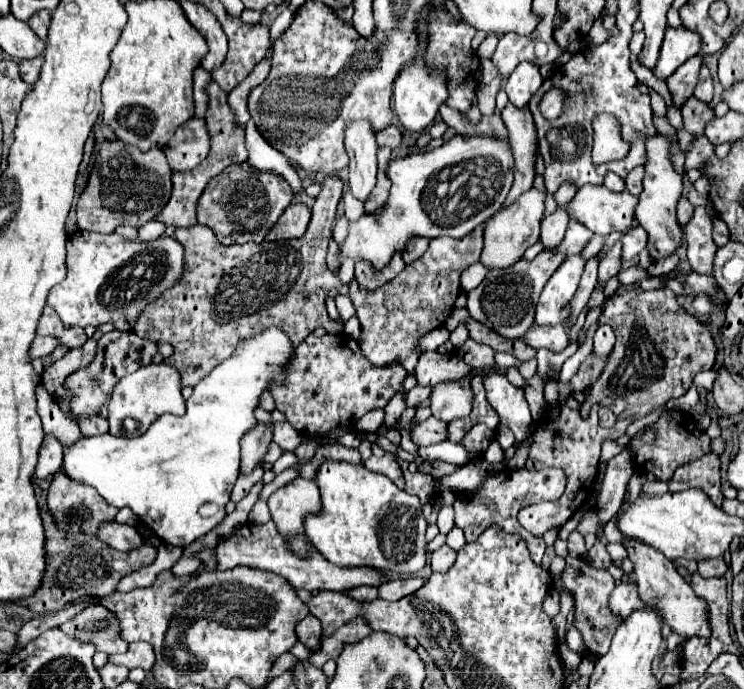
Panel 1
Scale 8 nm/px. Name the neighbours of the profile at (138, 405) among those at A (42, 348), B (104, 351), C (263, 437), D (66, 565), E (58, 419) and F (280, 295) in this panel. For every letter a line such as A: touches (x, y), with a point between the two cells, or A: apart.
A: apart
B: touches (122, 378)
C: apart
D: apart
E: apart
F: touches (177, 370)

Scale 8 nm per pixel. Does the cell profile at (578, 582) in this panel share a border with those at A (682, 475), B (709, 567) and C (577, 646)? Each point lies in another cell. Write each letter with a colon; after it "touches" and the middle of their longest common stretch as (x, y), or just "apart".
A: apart
B: apart
C: touches (582, 639)

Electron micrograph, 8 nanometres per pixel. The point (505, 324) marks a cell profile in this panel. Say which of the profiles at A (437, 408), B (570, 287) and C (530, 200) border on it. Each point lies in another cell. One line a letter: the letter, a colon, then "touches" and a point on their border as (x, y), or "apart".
A: apart
B: touches (543, 289)
C: touches (505, 267)

